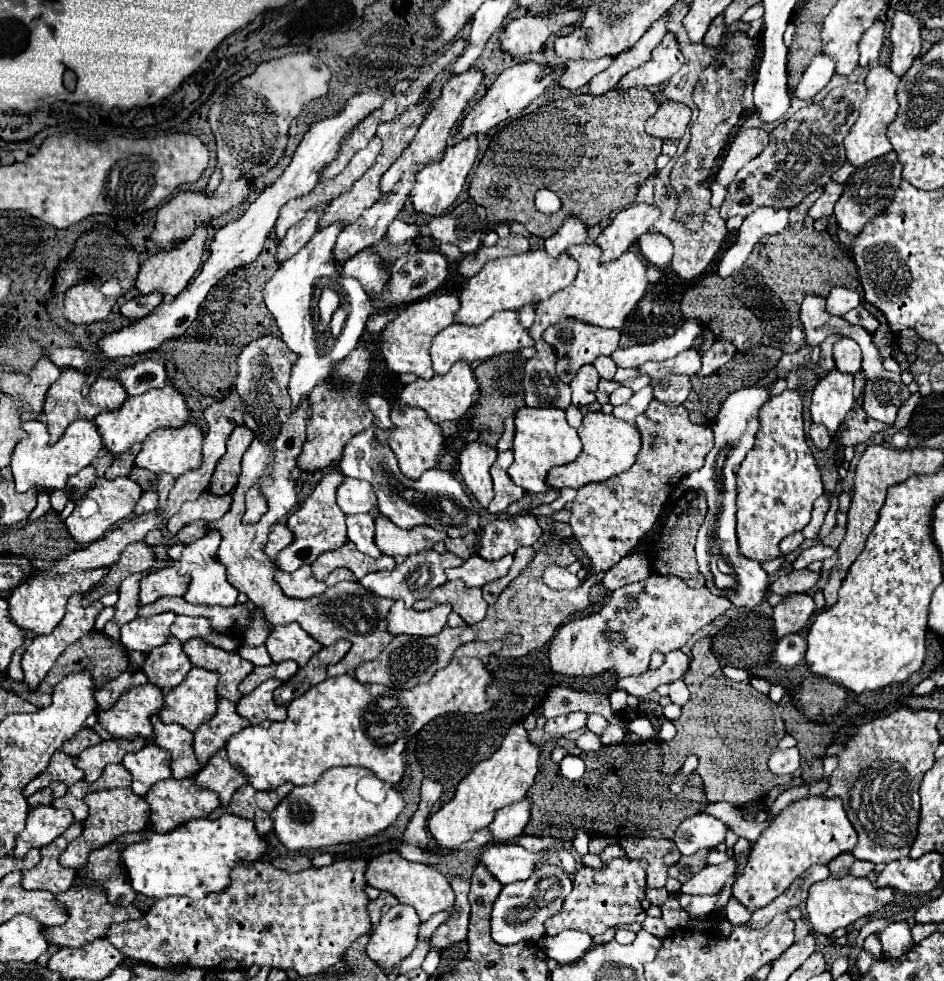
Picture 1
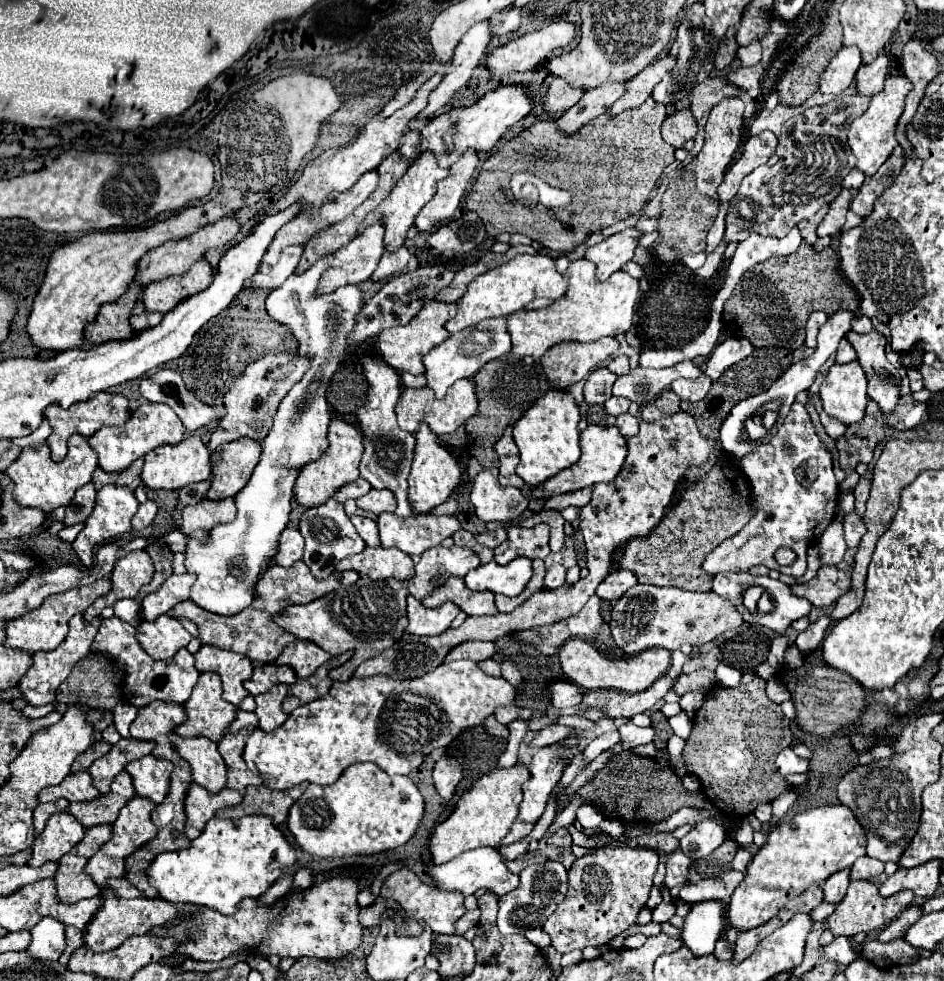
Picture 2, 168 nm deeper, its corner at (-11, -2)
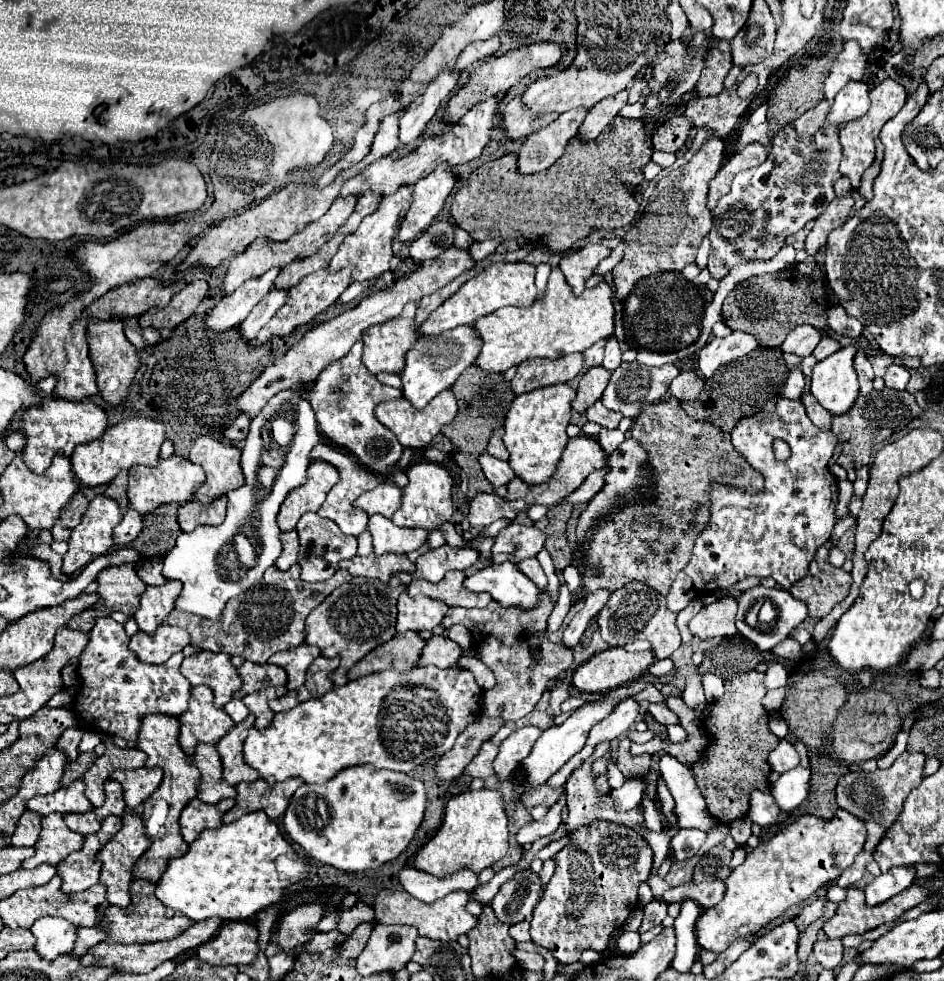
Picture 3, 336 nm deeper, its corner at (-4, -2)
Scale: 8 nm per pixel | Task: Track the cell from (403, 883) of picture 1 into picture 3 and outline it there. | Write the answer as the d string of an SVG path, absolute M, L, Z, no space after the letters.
M381 889L375 897L375 919L379 923L391 925L415 925L419 929L419 935L439 939L439 941L455 941L461 933L467 933L473 925L477 925L477 917L469 915L465 911L465 905L469 901L469 893L449 893L447 897L435 901L435 903L423 903L405 891L391 891L391 889Z

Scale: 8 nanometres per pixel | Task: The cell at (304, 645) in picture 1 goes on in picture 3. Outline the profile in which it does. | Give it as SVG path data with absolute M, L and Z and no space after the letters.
M299 645L289 651L279 651L271 655L269 663L275 663L285 669L287 673L287 689L299 689L305 683L305 673L309 665L321 655L321 651L315 645Z

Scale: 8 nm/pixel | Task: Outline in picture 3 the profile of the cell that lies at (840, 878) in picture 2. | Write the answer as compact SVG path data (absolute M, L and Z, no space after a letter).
M819 895L817 899L813 899L813 901L809 901L807 905L803 905L801 913L795 917L795 923L797 923L799 931L803 931L809 923L813 923L815 919L821 917L825 903L827 903L827 897L825 897L825 895Z

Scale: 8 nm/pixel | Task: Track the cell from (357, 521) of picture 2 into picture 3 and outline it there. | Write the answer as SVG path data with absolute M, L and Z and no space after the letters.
M329 443L317 445L317 447L313 449L313 453L311 453L311 461L313 461L313 459L325 459L325 461L331 461L331 463L337 465L337 469L339 469L339 473L341 473L341 475L339 475L339 477L341 477L339 483L327 493L325 503L321 505L321 509L319 509L317 513L323 515L323 517L327 517L327 519L333 519L345 535L359 537L359 535L365 531L367 519L369 519L369 517L367 517L367 513L363 513L361 509L355 509L355 507L353 507L353 501L357 499L357 495L361 495L364 492L369 491L369 489L377 487L377 485L379 485L379 479L375 477L375 473L363 469L363 465L351 461L347 455L339 453L339 451L337 451L333 445L329 445Z

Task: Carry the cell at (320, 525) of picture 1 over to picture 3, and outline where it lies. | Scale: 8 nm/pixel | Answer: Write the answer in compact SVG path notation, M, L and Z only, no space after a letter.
M305 513L297 523L297 533L301 541L297 563L301 567L301 579L307 583L319 583L329 579L337 571L337 563L341 559L351 559L357 555L357 539L345 535L335 521L323 519L317 513Z

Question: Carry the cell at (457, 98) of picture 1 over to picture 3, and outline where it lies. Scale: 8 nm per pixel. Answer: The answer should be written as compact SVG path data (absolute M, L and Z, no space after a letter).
M401 185L397 189L397 193L391 193L387 197L383 197L379 209L371 215L367 215L359 229L351 235L345 237L345 241L341 243L339 251L335 253L335 257L331 259L331 269L341 269L341 265L345 265L349 259L357 259L355 263L355 269L353 269L353 281L365 281L365 279L373 279L373 277L379 277L381 273L389 271L389 261L393 257L393 239L401 227L401 221L411 205L411 193L413 193L413 187L411 185Z

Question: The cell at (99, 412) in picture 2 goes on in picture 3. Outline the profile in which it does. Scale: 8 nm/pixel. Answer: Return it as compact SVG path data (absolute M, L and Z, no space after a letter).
M67 399L43 401L41 409L27 409L27 413L23 413L21 419L23 419L21 427L29 437L23 455L27 467L35 473L43 473L51 465L55 453L63 451L69 457L75 445L99 439L107 429L107 413L91 401L67 401Z

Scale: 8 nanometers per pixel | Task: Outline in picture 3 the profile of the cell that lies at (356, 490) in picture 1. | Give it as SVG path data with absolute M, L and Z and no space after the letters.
M381 483L375 489L363 493L355 501L355 507L365 511L367 515L381 513L385 517L391 517L399 509L399 501L401 501L401 489L395 483Z

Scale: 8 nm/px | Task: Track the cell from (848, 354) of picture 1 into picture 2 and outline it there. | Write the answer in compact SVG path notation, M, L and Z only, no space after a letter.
M842 339L838 349L836 349L836 363L848 363L856 359L856 351L854 347L848 343L848 339Z

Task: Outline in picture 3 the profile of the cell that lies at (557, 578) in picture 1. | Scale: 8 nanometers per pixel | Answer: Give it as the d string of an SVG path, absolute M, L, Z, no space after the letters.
M533 557L533 559L527 559L527 561L521 561L517 567L519 567L539 589L547 589L547 575L545 575L541 563L539 563L535 557Z

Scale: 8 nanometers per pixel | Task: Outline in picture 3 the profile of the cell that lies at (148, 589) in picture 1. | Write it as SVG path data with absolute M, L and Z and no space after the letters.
M167 581L161 587L145 589L141 605L133 615L141 631L153 633L163 623L163 619L173 611L173 603L175 597L181 593L181 585L183 585L181 581Z

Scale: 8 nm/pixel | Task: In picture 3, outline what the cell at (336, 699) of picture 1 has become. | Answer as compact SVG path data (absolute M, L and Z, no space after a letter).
M431 665L415 667L411 673L379 671L335 687L319 699L309 699L289 711L275 713L273 723L263 731L249 729L249 735L243 743L243 757L245 763L251 765L269 785L291 777L301 777L305 783L327 783L341 769L367 763L377 769L409 773L427 759L439 757L451 749L457 735L479 719L481 695L483 689L477 685L469 669L435 669Z

